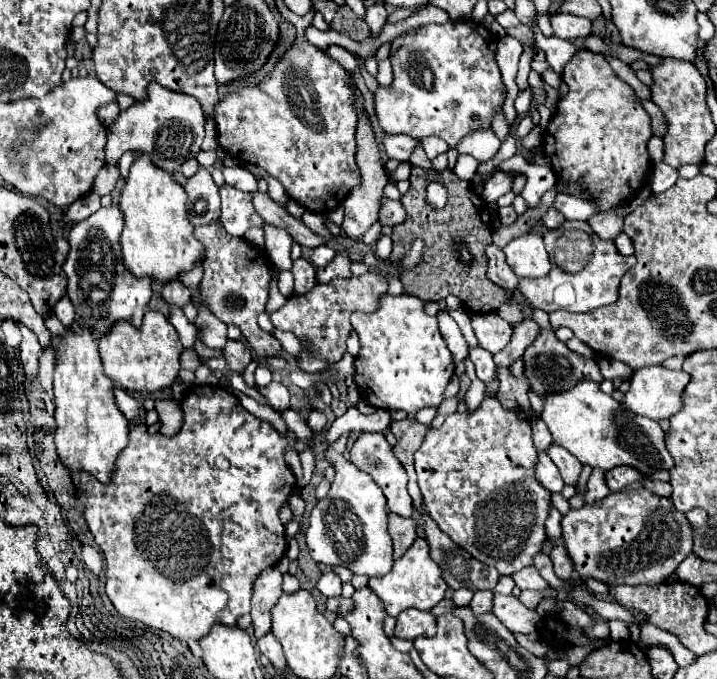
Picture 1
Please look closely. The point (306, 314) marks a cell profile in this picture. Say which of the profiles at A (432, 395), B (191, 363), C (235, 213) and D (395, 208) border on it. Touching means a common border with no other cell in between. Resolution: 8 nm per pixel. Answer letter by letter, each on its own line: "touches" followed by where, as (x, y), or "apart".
A: touches (365, 313)
B: apart
C: apart
D: apart

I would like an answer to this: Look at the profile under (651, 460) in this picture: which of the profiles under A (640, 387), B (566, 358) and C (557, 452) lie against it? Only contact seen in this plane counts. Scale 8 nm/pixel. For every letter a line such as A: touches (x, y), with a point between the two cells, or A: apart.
A: touches (637, 414)
B: touches (572, 387)
C: touches (568, 452)

